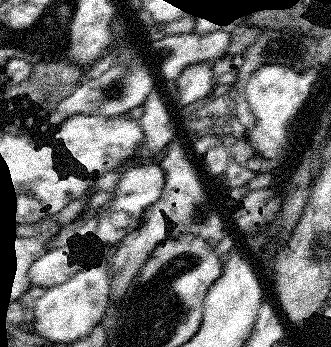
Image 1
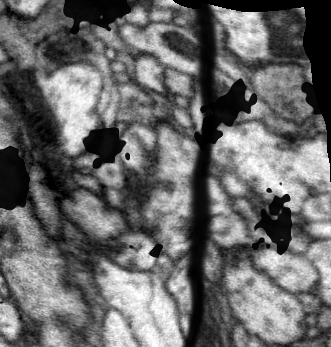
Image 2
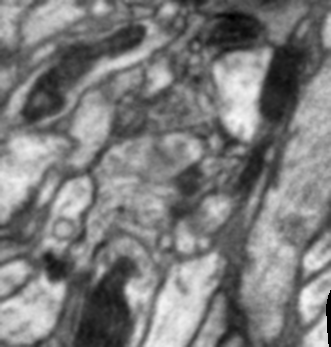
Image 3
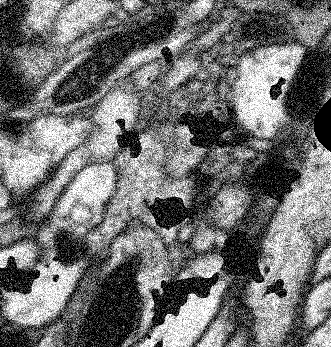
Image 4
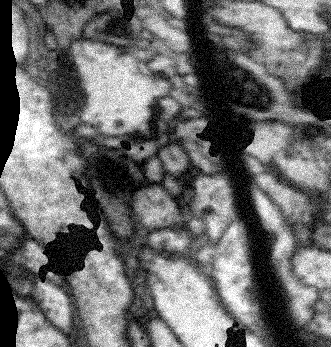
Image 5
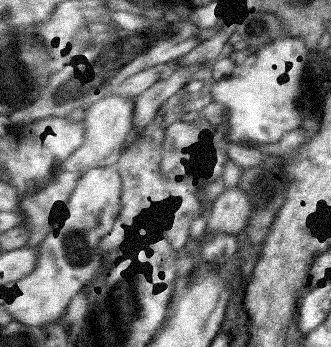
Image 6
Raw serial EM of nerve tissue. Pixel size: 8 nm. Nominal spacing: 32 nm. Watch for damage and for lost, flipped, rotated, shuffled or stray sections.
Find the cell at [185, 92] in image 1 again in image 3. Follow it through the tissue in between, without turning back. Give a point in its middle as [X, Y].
[159, 75]

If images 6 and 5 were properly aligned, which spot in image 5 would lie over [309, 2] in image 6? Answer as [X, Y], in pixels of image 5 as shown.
[66, 5]

